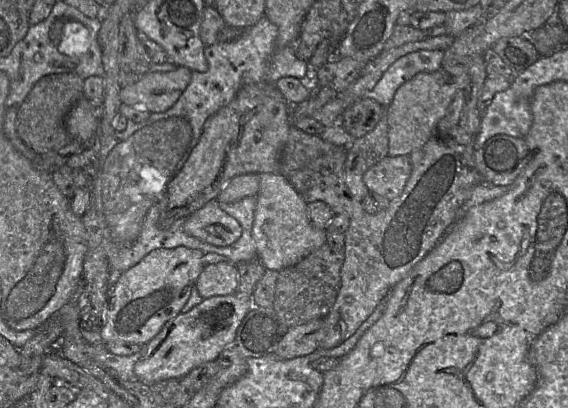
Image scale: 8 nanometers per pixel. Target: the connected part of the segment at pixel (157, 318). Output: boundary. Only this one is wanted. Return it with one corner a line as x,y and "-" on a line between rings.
184,246
159,248
123,272
115,285
108,289
108,298
103,306
103,343
123,341
144,346
151,341
168,321
181,313
204,268
203,255
198,249

